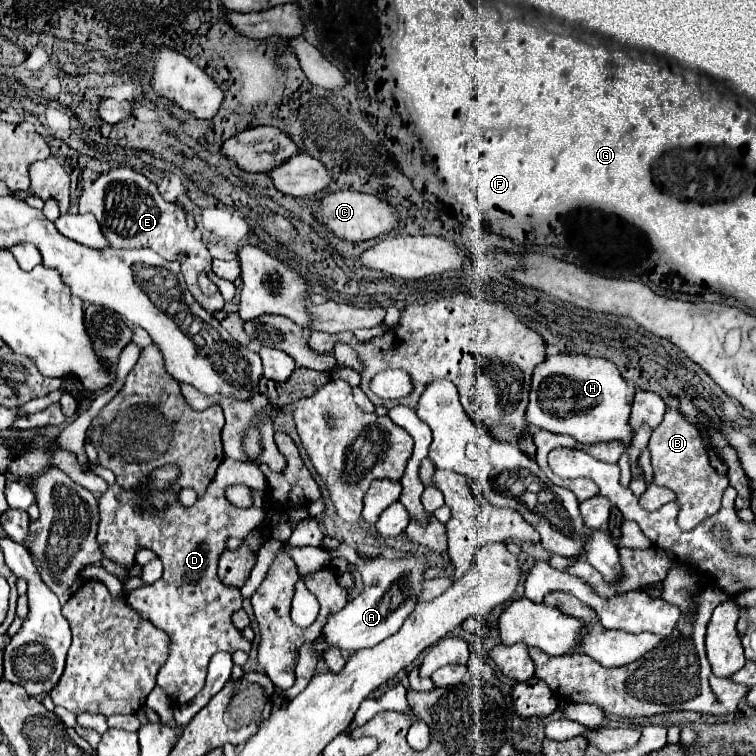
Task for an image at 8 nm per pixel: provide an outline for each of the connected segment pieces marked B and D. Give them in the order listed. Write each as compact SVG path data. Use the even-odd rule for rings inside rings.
M666 410L662 424L652 430L648 450L652 458L654 484L670 488L676 494L676 500L680 502L678 526L682 530L692 530L702 520L718 512L722 492L728 488L728 478L720 478L720 474L712 468L702 434L694 424L690 424L682 416L680 410Z
M226 458L218 467L212 484L208 486L206 494L192 506L192 508L184 508L180 502L170 504L164 512L152 512L149 502L144 498L152 488L164 488L164 484L172 484L172 480L176 480L176 468L158 468L156 472L152 472L150 484L143 486L140 492L134 490L125 491L116 486L110 486L100 498L98 498L98 514L100 514L100 522L98 522L98 546L102 552L108 552L108 540L106 540L106 532L108 532L108 522L118 522L118 532L112 530L114 538L122 540L120 544L128 544L128 548L140 548L146 546L150 550L156 552L156 556L162 560L164 564L164 574L158 582L154 582L148 588L138 588L134 592L130 592L126 596L126 602L130 604L132 610L138 612L140 618L152 622L158 630L166 632L170 636L170 652L168 652L168 660L164 662L164 668L160 668L158 672L158 686L164 688L164 692L168 694L169 699L175 705L188 704L188 700L192 700L206 682L206 674L208 674L208 662L216 652L236 652L246 650L250 652L250 642L246 642L240 636L240 630L234 628L230 616L234 610L242 608L242 594L238 588L224 588L224 584L220 584L218 580L218 558L222 556L222 552L226 550L226 540L228 538L244 538L252 528L260 526L264 520L264 512L250 506L248 510L242 508L232 508L232 504L228 504L228 500L224 500L224 488L230 484L245 484L258 491L266 491L267 482L264 474L260 472L260 468L256 464L250 462L240 462L240 460L230 460Z

